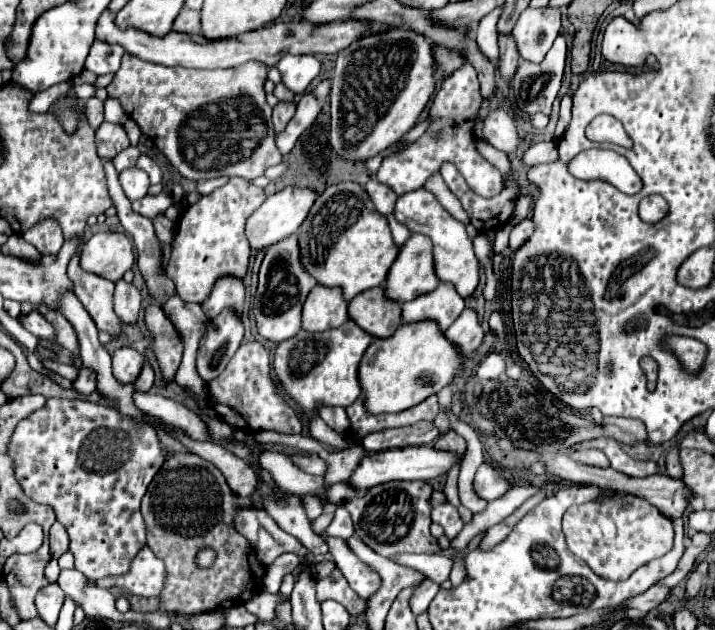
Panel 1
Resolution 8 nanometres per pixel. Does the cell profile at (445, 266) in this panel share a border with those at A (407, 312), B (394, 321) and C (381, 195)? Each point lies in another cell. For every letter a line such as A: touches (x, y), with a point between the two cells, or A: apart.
A: touches (454, 288)
B: apart
C: touches (394, 204)

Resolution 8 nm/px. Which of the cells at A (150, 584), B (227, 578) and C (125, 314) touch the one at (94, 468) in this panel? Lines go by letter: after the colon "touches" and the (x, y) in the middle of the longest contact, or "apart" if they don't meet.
A: touches (129, 568)
B: touches (142, 499)
C: apart

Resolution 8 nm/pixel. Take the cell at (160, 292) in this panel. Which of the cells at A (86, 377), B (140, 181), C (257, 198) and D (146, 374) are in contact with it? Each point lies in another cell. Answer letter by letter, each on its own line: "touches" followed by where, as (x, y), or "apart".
A: apart
B: touches (122, 189)
C: touches (171, 279)
D: apart

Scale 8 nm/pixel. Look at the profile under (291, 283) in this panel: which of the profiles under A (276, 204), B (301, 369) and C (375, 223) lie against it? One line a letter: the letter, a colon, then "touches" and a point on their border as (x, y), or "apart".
A: touches (281, 239)
B: touches (288, 338)
C: touches (302, 263)

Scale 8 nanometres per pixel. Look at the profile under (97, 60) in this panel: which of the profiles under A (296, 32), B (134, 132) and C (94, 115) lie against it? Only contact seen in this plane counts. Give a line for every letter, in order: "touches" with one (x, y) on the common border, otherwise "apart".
A: touches (112, 43)
B: apart
C: apart

